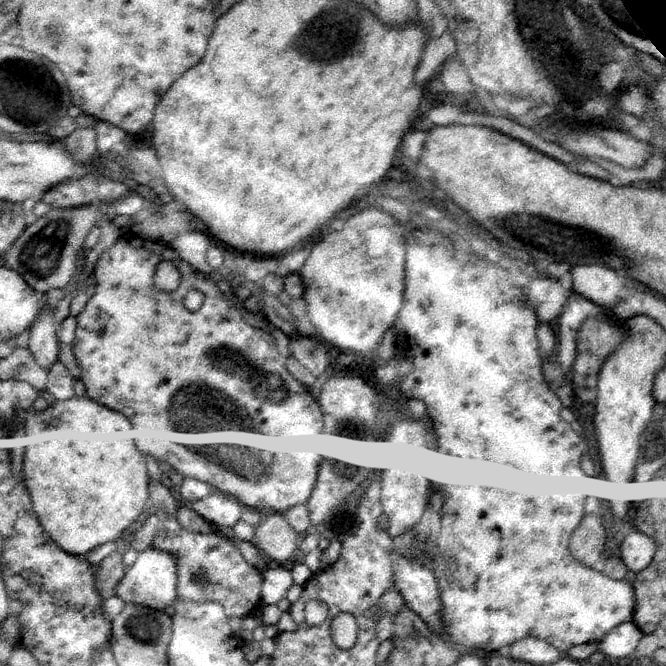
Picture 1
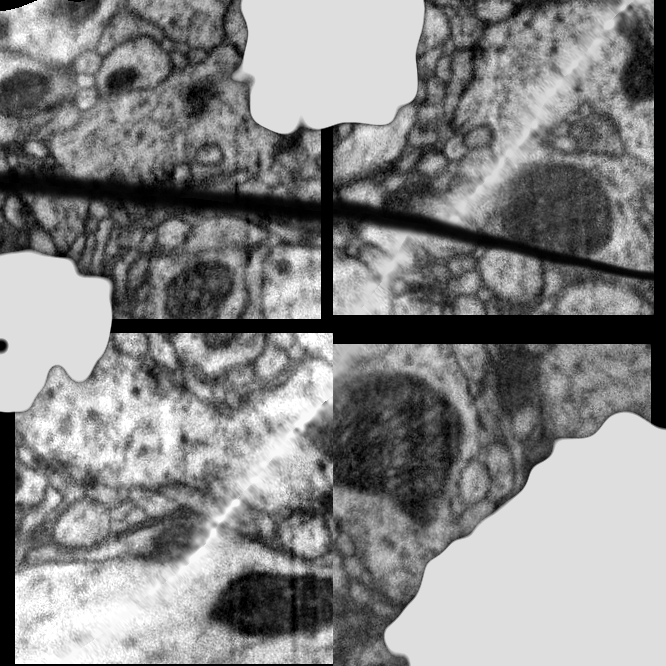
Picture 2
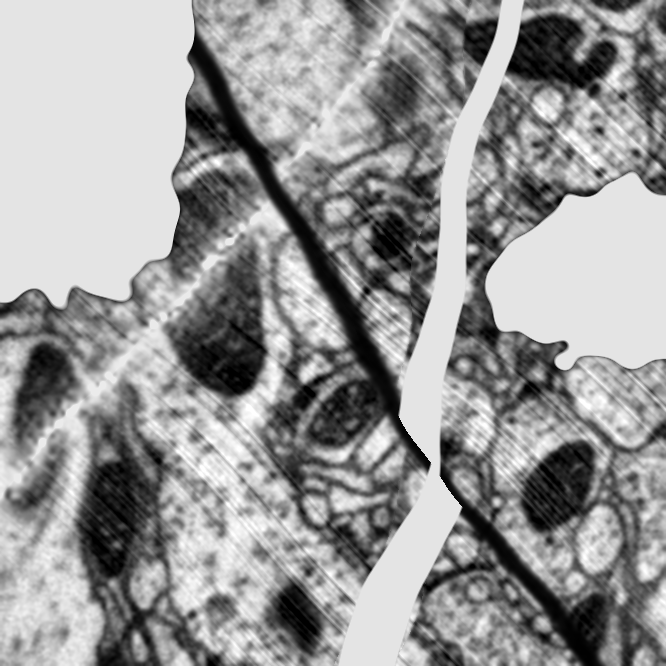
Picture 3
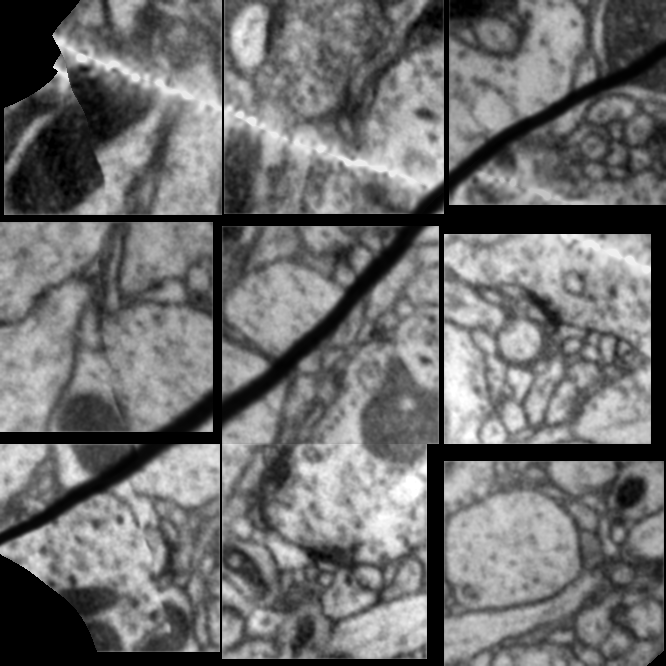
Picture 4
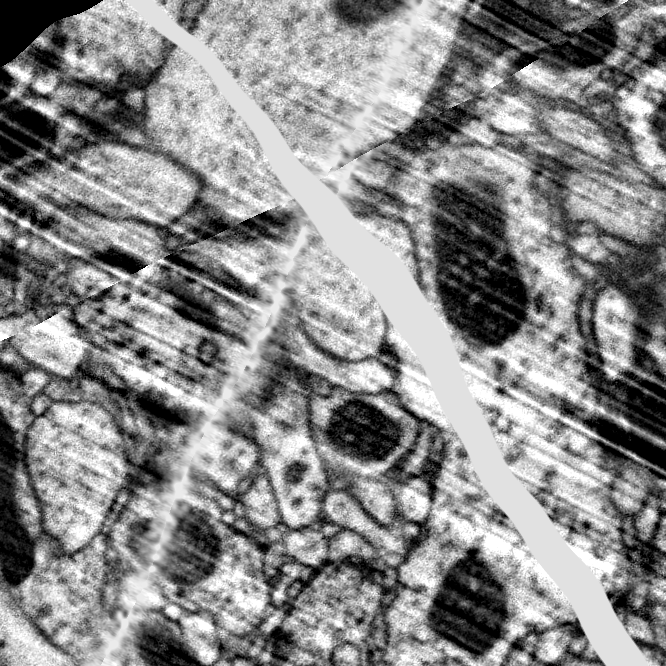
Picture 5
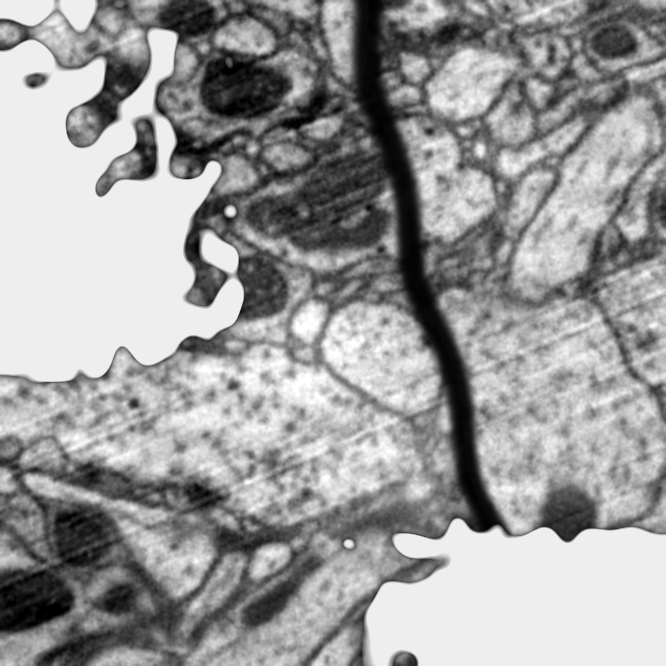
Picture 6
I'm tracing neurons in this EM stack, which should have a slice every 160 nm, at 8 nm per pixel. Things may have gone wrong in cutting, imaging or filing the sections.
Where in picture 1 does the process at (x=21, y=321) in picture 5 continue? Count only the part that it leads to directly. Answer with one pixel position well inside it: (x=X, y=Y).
(x=2, y=298)

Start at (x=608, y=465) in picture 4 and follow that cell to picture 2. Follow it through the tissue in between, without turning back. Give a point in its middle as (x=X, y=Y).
(x=132, y=65)

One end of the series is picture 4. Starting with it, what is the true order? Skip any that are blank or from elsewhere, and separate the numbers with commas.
4, 1, 6, 5, 3, 2

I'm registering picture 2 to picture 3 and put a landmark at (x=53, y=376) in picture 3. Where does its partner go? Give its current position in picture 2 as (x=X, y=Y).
(x=283, y=603)

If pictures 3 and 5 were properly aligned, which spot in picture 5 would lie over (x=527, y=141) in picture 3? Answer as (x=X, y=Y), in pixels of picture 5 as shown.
(x=20, y=230)

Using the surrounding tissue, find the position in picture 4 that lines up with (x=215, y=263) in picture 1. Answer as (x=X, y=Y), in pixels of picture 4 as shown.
(x=284, y=432)

